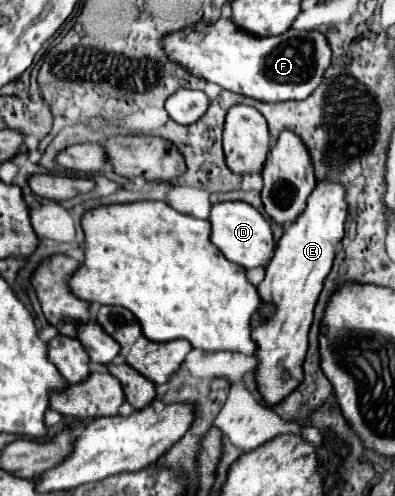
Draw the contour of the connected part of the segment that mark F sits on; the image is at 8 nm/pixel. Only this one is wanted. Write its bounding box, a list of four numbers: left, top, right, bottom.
[165,16,331,102]

